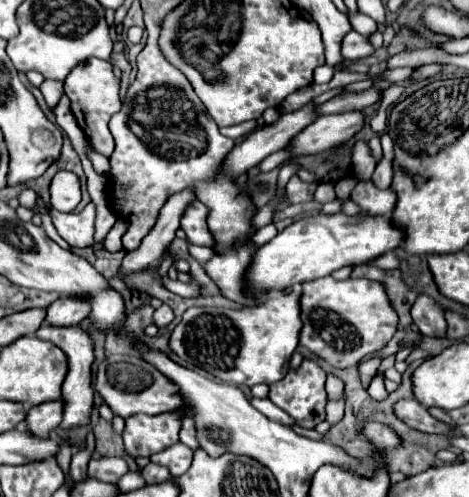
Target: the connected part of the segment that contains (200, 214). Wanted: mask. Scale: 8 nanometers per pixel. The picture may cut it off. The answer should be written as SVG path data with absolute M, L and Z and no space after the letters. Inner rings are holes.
M193 201L191 207L181 217L181 229L187 233L189 243L215 247L215 237L207 227L207 213L209 209L201 201Z

